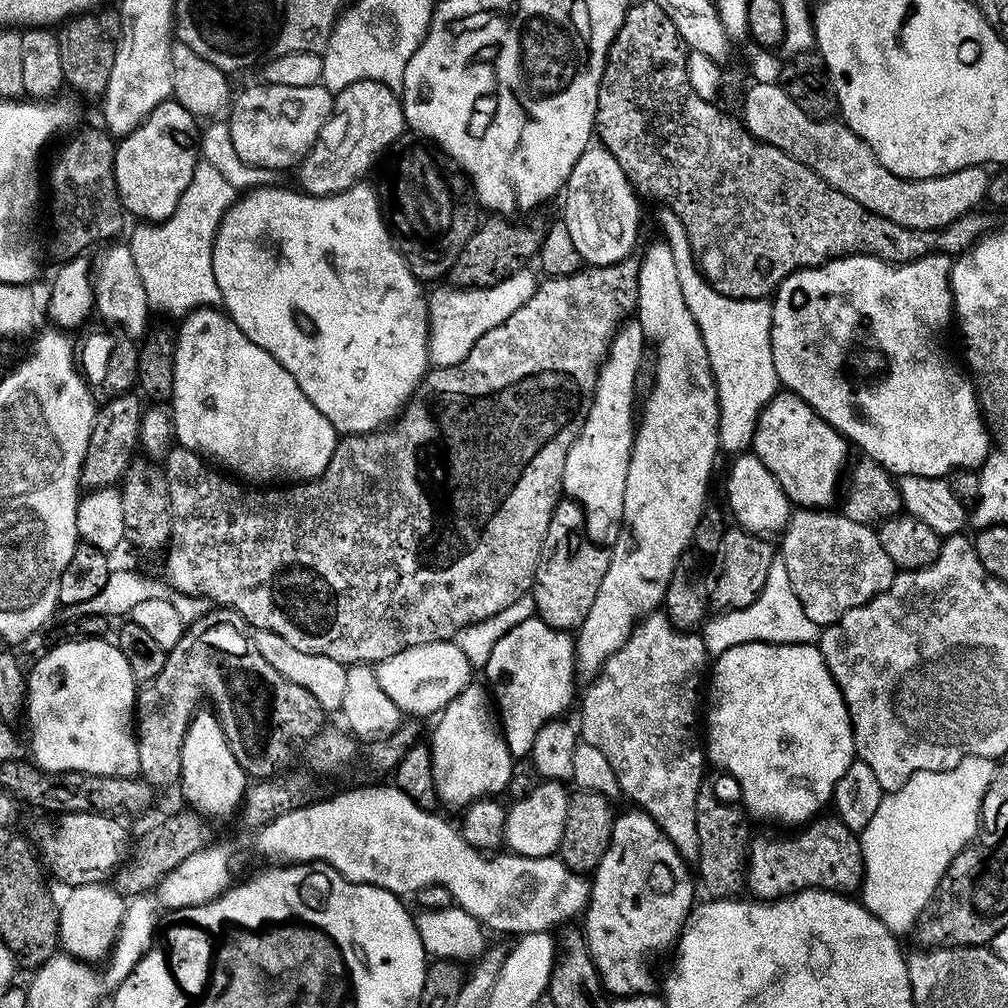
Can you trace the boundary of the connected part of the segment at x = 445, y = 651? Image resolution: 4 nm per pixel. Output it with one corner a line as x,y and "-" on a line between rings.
443,640
399,651
398,654
379,661
375,667
375,674
380,688
401,712
409,717
435,717
471,684
470,676
474,674
474,668
455,641

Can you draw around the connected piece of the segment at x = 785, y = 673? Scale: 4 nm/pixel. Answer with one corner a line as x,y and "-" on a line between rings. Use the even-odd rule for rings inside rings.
763,640
739,644
715,657
710,668
710,684
711,680
712,689
706,692
708,756
740,783
747,815
795,826
803,826
819,817
827,804
829,807
842,774
846,774
857,759
848,707
819,647
816,644
766,644

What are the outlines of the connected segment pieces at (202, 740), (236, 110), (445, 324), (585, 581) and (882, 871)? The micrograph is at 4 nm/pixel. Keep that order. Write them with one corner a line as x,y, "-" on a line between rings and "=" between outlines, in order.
197,710
191,713
188,729
184,731
178,765
180,788
189,800
187,803
205,817
228,816
232,811
233,815
244,798
250,780
240,763
232,757
232,751
215,711
207,711
=
257,82
245,92
235,93
226,121
235,153
242,162
257,167
285,170
299,165
311,148
317,147
320,131
332,115
333,93
323,83
310,86
274,86
=
525,270
510,274
502,282
489,288
458,288
448,286
445,292
436,292
427,297
428,302
428,359
435,367
445,368
460,364
470,354
474,342
486,334
486,330
494,330
522,301
529,300
538,283
535,271
=
561,499
552,511
550,526
546,526
546,538
542,538
536,574
532,577
530,595
536,604
535,615
552,628
579,629
586,614
590,614
590,606
594,606
594,597
598,594
598,586
602,586
602,578
606,578
609,555
607,547
588,536
580,505
574,500
=
967,756
962,762
958,762
958,766
948,768
945,772
916,772
901,788
884,795
878,810
874,810
874,818
870,818
864,831
859,833
860,853
864,859
862,903
893,934
901,934
907,928
917,927
920,912
935,894
935,884
946,874
949,859
977,839
980,808
985,807
984,795
993,776
993,761
977,756

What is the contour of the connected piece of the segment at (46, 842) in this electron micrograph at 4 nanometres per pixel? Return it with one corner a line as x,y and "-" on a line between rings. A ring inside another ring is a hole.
95,811
63,813
55,830
50,824
36,824
31,841
38,847
41,861
48,871
65,887
87,883
94,872
108,872
121,863
120,858
129,853
130,836
127,828
110,814
-
40,846
40,848
39,848

